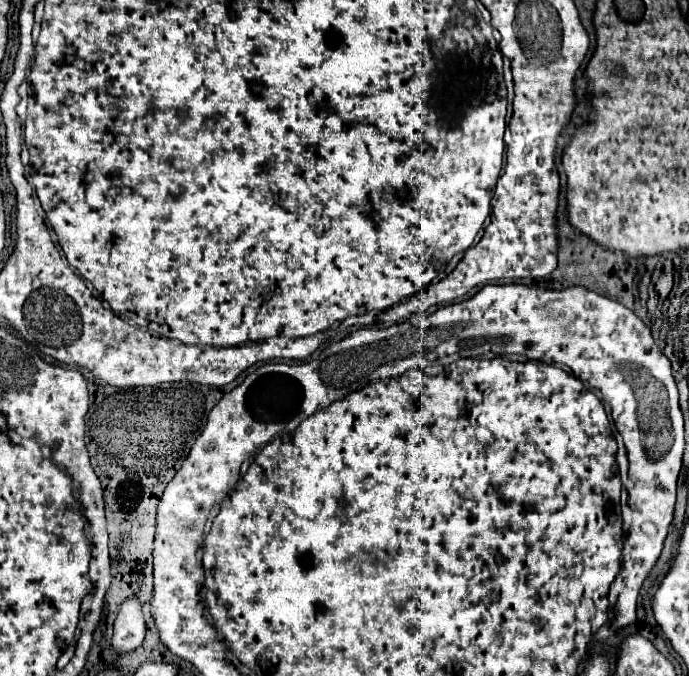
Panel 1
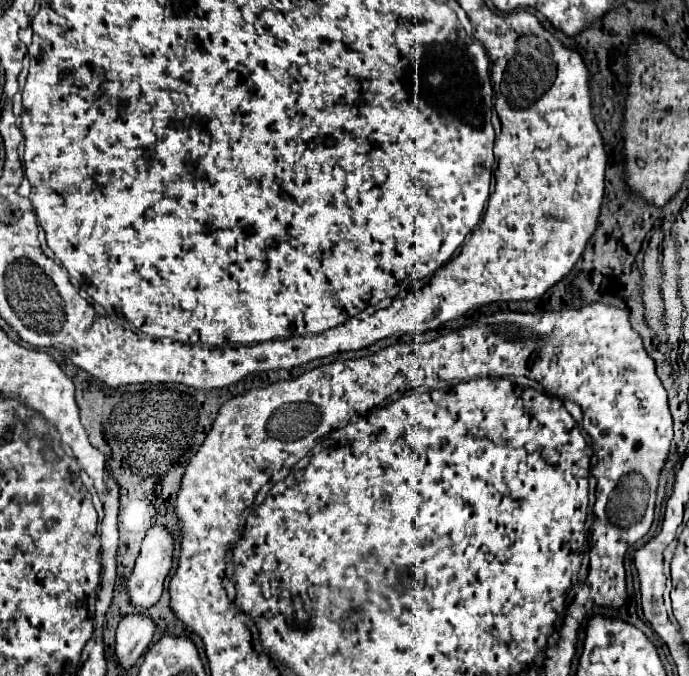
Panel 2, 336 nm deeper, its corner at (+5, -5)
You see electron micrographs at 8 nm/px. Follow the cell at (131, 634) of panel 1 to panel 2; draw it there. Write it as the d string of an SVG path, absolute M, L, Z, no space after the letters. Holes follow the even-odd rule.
M160 525L152 527L142 541L140 555L128 579L128 597L138 613L146 613L162 595L164 579L172 567L172 543L170 531Z

